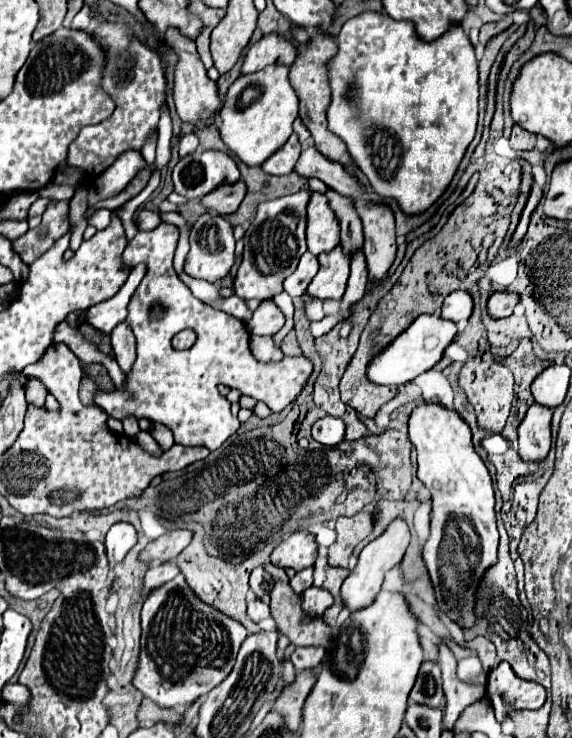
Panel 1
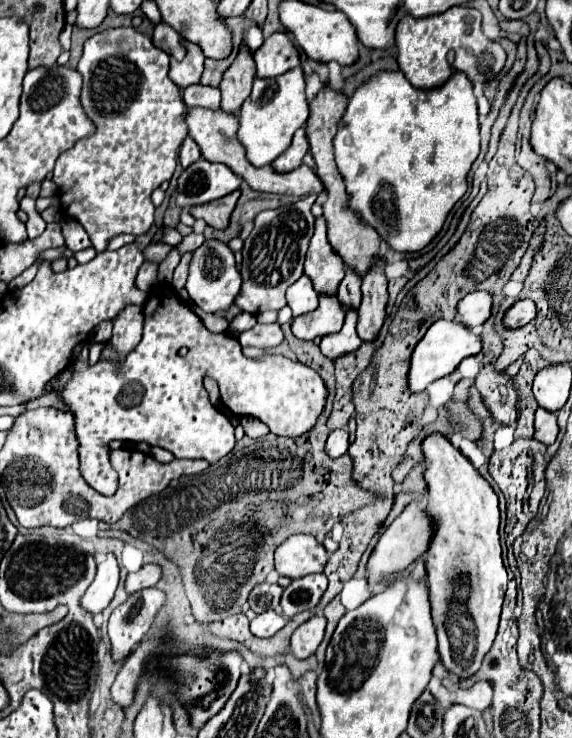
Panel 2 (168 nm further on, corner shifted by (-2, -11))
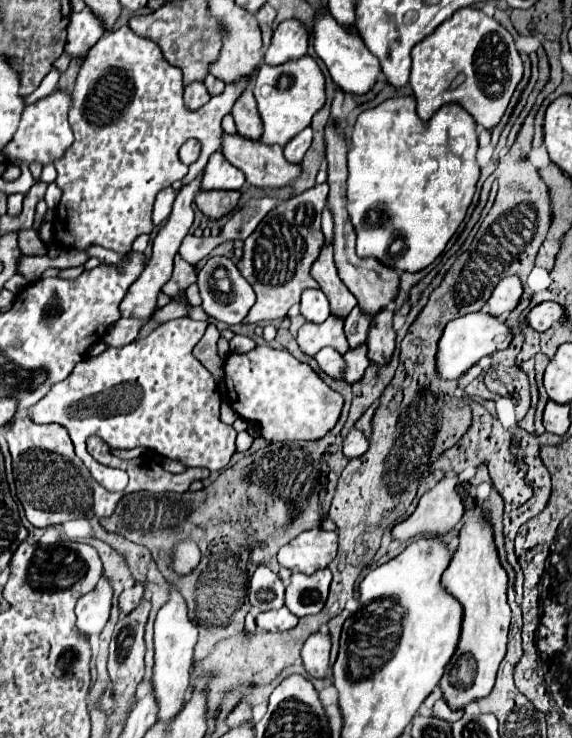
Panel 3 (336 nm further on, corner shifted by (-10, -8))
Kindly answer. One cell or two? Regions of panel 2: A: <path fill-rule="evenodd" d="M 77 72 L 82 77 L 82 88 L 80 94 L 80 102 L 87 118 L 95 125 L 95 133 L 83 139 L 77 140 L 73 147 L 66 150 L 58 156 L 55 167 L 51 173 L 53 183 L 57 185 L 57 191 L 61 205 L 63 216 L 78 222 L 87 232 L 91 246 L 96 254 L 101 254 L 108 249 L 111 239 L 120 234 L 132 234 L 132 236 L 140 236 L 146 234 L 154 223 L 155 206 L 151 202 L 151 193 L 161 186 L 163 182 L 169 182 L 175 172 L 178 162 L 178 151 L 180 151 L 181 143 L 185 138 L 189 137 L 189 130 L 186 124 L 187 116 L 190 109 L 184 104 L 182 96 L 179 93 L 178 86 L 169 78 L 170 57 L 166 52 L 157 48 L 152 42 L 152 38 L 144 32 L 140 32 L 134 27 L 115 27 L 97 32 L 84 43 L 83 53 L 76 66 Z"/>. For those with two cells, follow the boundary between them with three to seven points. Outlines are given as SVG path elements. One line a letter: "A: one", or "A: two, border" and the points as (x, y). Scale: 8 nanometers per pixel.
A: one

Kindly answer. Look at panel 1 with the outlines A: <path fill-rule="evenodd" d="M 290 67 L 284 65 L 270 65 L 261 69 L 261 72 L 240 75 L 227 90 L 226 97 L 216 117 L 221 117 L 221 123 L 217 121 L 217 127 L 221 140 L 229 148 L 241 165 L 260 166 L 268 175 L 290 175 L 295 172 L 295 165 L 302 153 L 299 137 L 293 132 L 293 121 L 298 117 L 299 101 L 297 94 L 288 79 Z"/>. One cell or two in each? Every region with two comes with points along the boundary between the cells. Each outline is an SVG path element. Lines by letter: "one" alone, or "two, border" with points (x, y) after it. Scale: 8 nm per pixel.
A: two, border (293, 132), (281, 148), (273, 152), (259, 165)

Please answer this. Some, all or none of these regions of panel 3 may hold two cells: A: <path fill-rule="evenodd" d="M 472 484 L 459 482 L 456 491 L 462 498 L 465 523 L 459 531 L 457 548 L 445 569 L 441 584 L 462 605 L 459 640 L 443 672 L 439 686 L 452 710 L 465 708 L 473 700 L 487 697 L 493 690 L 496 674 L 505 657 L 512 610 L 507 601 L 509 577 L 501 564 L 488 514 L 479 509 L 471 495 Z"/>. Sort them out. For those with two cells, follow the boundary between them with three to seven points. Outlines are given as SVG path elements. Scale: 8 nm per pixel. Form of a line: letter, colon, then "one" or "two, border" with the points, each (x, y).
A: one

